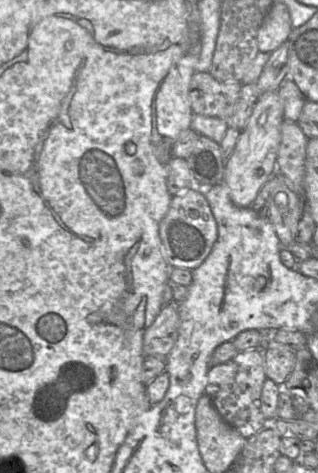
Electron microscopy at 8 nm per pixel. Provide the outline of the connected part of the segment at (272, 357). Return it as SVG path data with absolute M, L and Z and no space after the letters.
M270 341L263 355L266 377L283 388L293 371L296 352L288 346Z

